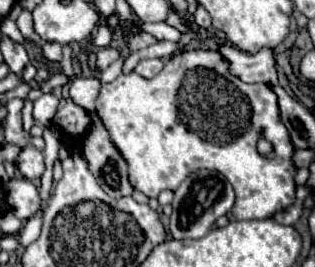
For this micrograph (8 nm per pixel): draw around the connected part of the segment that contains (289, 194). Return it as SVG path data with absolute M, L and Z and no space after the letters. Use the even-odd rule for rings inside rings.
M192 49L182 51L168 59L164 69L154 79L144 79L138 73L116 77L112 83L100 87L96 99L96 115L104 129L110 133L114 147L128 163L130 185L146 197L158 197L162 191L176 191L186 179L186 173L198 169L214 169L222 173L236 191L236 203L226 213L230 221L242 219L268 219L276 211L288 209L296 199L296 167L292 163L294 145L288 129L282 123L278 97L268 83L244 83L230 73L226 59L218 51ZM266 137L274 145L274 157L266 159L258 153L258 139Z

